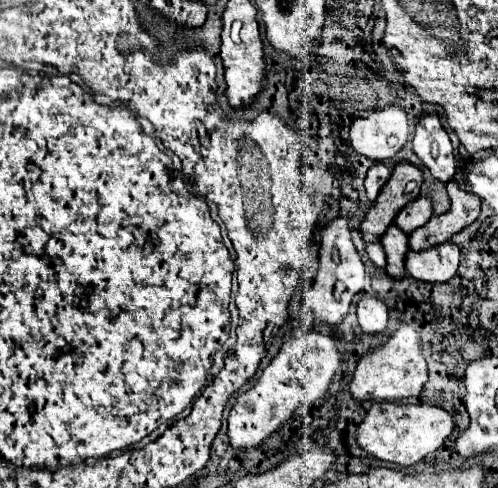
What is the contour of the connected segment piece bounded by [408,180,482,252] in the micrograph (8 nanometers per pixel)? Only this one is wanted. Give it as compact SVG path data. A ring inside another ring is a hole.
M454 180L448 182L446 188L452 200L452 210L442 216L432 216L428 224L408 236L408 248L412 252L422 252L424 248L434 248L436 244L448 242L456 232L470 226L480 216L482 202L476 194L460 190Z

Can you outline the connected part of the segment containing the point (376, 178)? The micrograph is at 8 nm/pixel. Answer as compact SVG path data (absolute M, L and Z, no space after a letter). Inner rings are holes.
M372 164L372 168L368 170L366 174L366 180L364 180L364 188L366 188L366 196L370 202L376 200L378 192L382 190L382 186L386 184L386 180L390 178L390 168L384 166L384 164Z

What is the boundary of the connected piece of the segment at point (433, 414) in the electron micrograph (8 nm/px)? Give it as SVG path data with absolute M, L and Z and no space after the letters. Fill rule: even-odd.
M376 402L368 410L364 422L358 426L356 442L372 458L392 462L402 468L410 468L416 462L424 460L428 454L434 454L444 440L452 434L454 420L452 416L428 404L388 404Z

